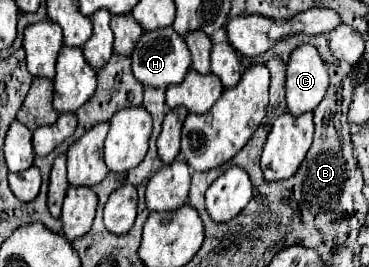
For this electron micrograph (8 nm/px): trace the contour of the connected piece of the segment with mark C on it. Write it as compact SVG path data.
M311 44L297 46L285 64L285 100L293 116L313 110L329 86L327 64Z

